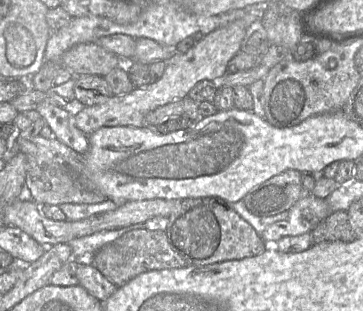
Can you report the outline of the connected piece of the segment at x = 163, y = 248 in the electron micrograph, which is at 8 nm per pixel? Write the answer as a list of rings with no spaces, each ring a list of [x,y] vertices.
[[[132,230],[104,245],[92,257],[91,263],[117,287],[141,273],[172,268],[184,268],[188,262],[171,247],[165,231]]]

